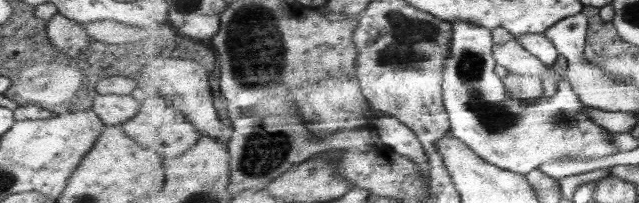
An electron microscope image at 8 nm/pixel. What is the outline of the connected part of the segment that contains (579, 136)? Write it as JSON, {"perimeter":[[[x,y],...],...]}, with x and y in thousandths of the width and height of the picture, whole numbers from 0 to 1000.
{"perimeter":[[[737,108],[707,118],[712,133],[712,187],[707,202],[707,281],[701,291],[695,350],[696,522],[703,547],[709,660],[728,695],[759,788],[826,872],[853,803],[956,773],[972,754],[962,709],[962,655],[934,611],[922,571],[922,517],[909,493],[909,468],[903,468],[903,448],[897,448],[892,414],[881,419],[881,438],[867,483],[809,493],[797,478],[787,424],[787,389],[772,345],[779,315],[772,158],[764,133]]]}

